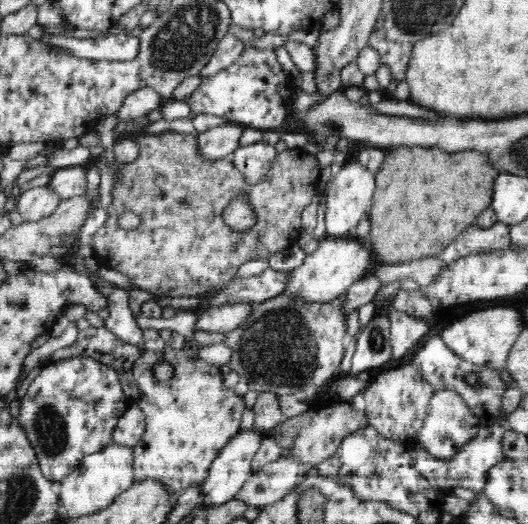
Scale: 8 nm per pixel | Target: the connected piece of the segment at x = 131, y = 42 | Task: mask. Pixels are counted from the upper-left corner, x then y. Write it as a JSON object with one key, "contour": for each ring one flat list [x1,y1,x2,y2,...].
{"contour":[[137,32,83,39,46,34,40,36,40,41,76,57,114,61,132,60,138,54,140,44]]}

